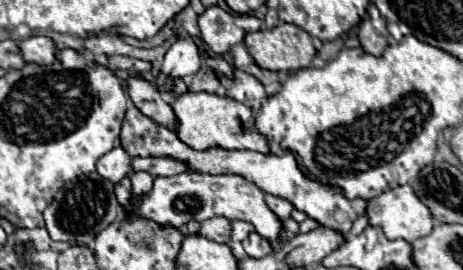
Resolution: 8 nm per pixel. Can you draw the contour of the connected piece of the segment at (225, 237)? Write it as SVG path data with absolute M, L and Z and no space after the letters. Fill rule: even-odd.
M213 217L201 223L199 235L213 239L217 243L229 243L231 241L231 223L225 217Z

